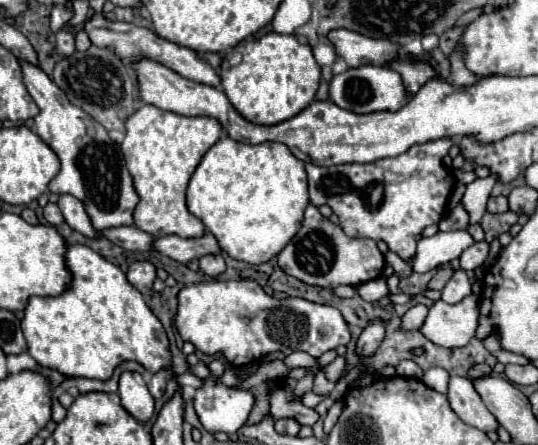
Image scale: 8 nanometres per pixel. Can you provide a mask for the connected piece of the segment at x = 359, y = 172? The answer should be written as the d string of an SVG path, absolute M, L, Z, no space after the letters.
M440 138L440 142L426 142L424 146L412 146L412 150L396 158L382 158L372 164L342 164L342 166L328 166L328 168L306 164L310 202L314 206L328 204L334 210L334 214L338 214L340 226L348 236L384 240L394 254L398 254L404 262L408 262L416 252L416 236L426 226L438 224L444 218L450 192L456 186L454 174L448 172L442 162L442 158L448 154L452 144L454 142L450 138Z

